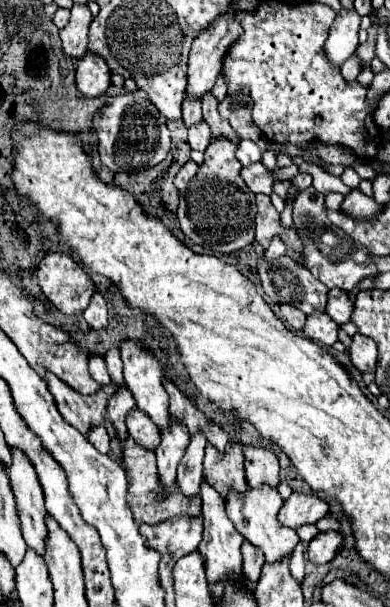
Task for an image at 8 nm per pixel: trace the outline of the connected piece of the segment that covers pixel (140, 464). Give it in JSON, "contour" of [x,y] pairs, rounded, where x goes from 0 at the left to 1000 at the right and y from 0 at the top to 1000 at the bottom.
{"contour":[[[336,731],[315,741],[315,771],[331,787],[331,811],[326,811],[326,827],[341,840],[341,850],[351,860],[372,863],[403,863],[418,857],[433,857],[438,850],[454,847],[485,847],[485,850],[510,850],[515,847],[515,820],[510,817],[474,817],[454,797],[438,797],[433,807],[413,801],[413,791],[403,791],[403,761],[397,761],[397,745],[362,738],[351,731]]]}

